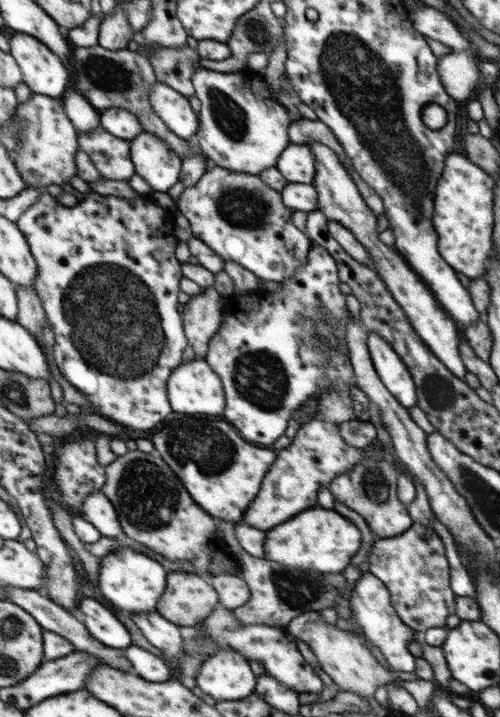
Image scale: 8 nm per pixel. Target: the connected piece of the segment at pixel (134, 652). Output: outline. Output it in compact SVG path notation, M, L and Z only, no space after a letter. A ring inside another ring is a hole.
M136 644L124 651L133 664L133 672L136 675L154 682L166 682L174 678L174 672L166 658L158 657Z

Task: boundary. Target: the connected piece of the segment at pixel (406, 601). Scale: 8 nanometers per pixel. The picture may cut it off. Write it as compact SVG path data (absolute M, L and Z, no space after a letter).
M412 524L412 527L398 536L382 538L375 542L368 561L368 570L385 584L391 596L391 605L406 626L414 632L424 633L430 628L447 628L447 618L456 612L457 596L450 589L450 567L446 558L443 538L438 533L428 526Z

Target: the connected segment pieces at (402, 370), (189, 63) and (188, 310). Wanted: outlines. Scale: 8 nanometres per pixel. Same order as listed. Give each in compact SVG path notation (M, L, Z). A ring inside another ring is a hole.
M369 332L369 353L384 386L405 407L416 404L417 394L413 376L396 351L379 334Z
M131 41L127 47L130 51L144 54L149 58L150 65L154 69L156 79L188 98L195 94L192 84L194 70L202 69L200 55L186 46L184 49L162 48L157 45L143 45ZM146 46L151 47L150 50Z
M209 287L200 295L191 296L190 300L181 306L187 344L192 346L195 358L205 358L210 339L220 328L225 306L221 303L222 298L218 291Z

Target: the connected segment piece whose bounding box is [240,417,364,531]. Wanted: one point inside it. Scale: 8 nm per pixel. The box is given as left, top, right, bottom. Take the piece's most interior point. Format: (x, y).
(318, 454)

